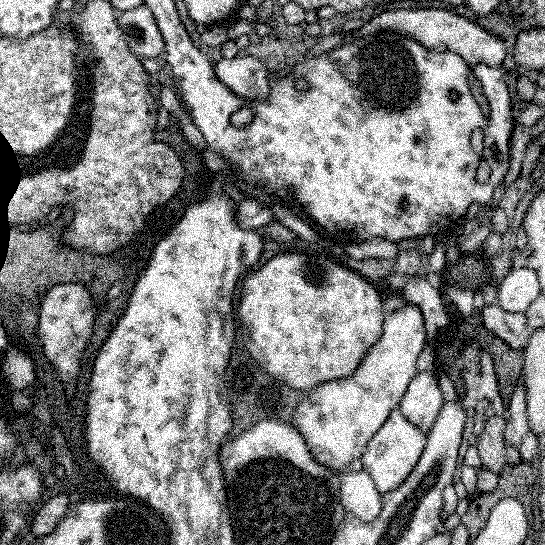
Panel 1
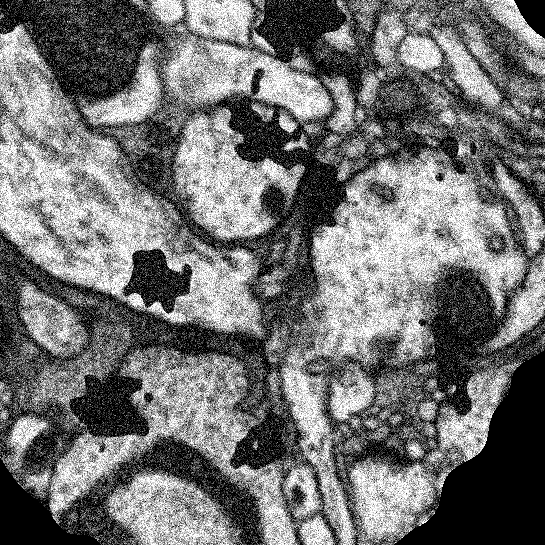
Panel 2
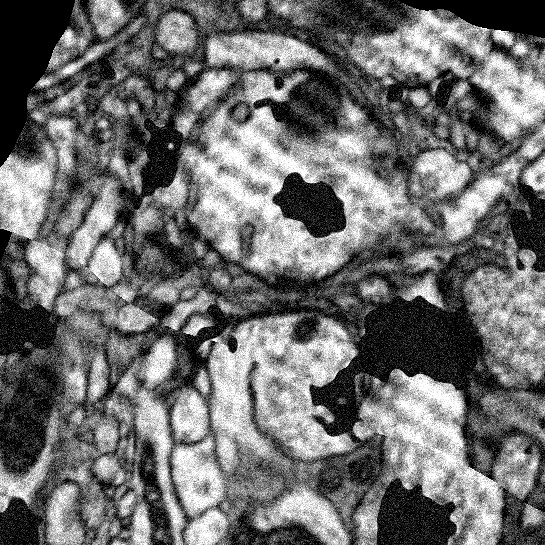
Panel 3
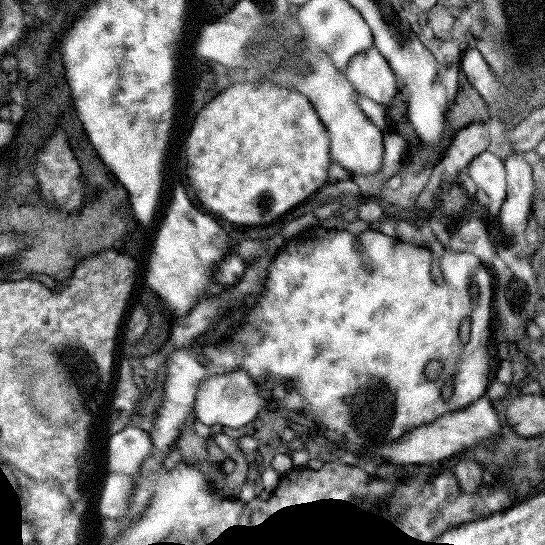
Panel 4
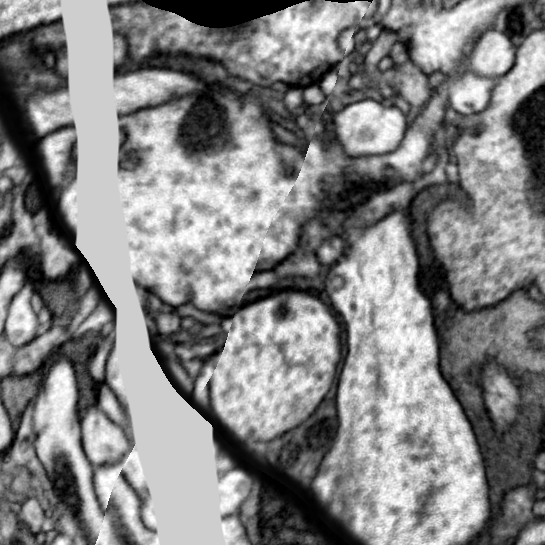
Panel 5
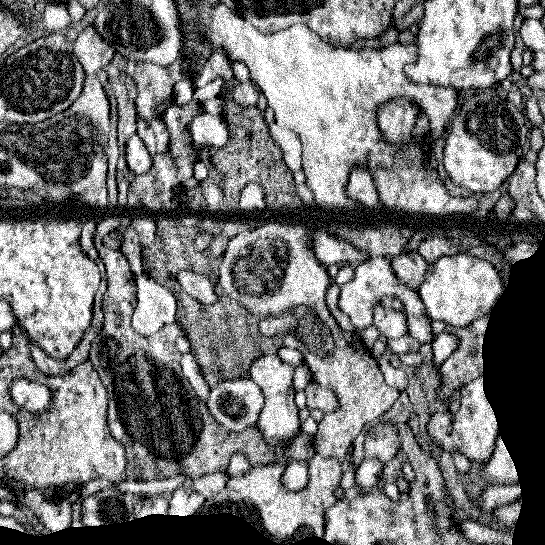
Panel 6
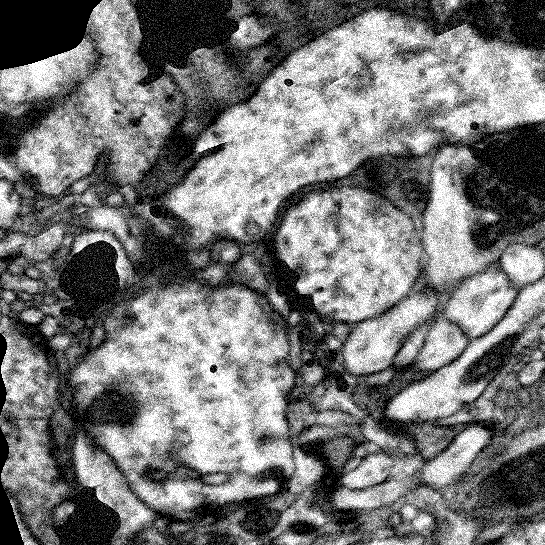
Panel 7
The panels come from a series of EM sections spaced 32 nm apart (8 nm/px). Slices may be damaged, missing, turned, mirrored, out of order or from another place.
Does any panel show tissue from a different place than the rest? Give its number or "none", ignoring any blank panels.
6

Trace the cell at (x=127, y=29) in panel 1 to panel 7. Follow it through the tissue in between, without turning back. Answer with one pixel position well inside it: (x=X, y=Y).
(x=0, y=200)

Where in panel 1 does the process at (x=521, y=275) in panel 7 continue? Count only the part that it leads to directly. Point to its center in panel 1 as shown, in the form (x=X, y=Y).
(x=357, y=494)

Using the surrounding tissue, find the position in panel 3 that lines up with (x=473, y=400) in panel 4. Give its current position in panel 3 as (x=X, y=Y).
(x=217, y=68)

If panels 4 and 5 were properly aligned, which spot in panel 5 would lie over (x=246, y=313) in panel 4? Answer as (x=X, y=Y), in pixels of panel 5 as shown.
(x=331, y=207)

